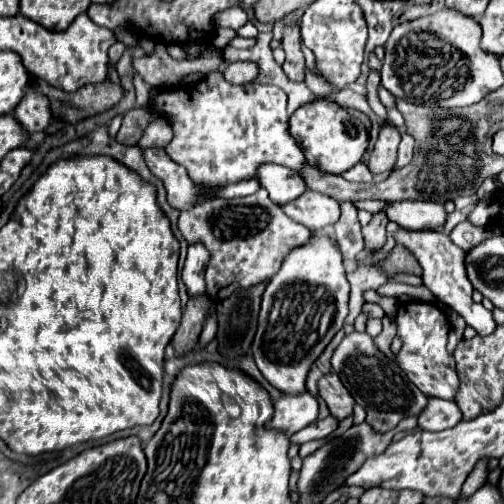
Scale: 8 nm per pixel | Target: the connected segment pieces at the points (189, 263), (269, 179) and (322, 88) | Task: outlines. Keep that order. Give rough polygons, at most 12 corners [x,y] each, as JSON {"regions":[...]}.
{"regions":[[[190,244],[182,280],[190,296],[206,292],[204,270],[210,252]],[[262,164],[258,180],[284,206],[306,192],[298,172]],[[306,68],[306,86],[316,96],[330,96],[334,88]]]}

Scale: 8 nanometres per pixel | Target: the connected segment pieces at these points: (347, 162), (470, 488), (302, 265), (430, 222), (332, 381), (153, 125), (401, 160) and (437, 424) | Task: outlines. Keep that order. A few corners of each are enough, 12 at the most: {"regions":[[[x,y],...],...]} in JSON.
{"regions":[[[330,100],[290,116],[310,166],[342,174],[368,148],[368,118]],[[486,462],[466,478],[462,498],[472,496],[486,484]],[[314,232],[262,296],[254,360],[284,394],[348,316],[342,254]],[[426,200],[392,202],[388,220],[410,230],[444,226],[448,212]],[[336,372],[318,380],[318,392],[338,420],[352,414],[354,398]],[[154,118],[142,132],[142,148],[166,148],[172,128]],[[402,134],[398,148],[398,162],[394,168],[410,164],[414,138]],[[430,398],[418,416],[422,430],[440,432],[460,422],[452,400]]]}

